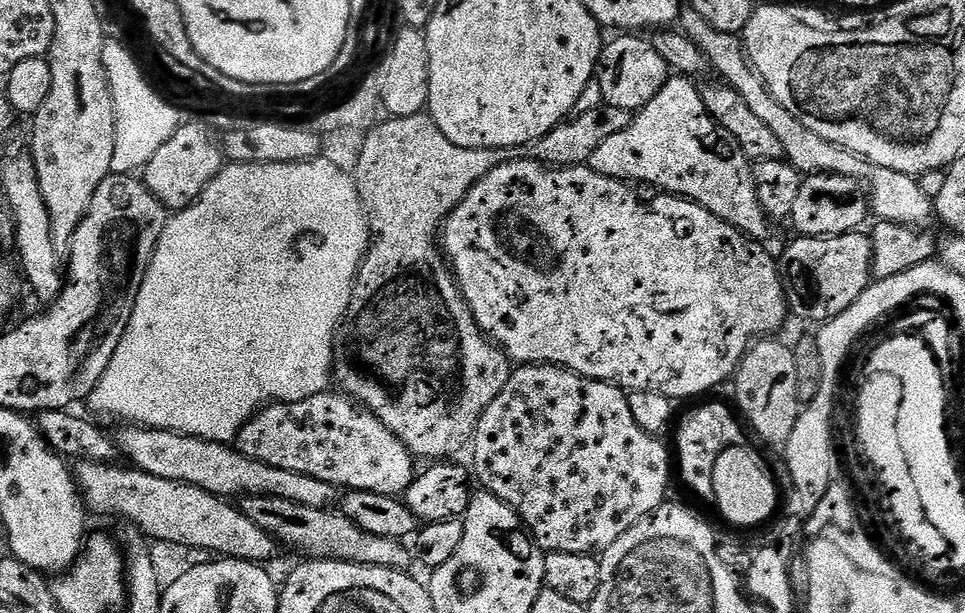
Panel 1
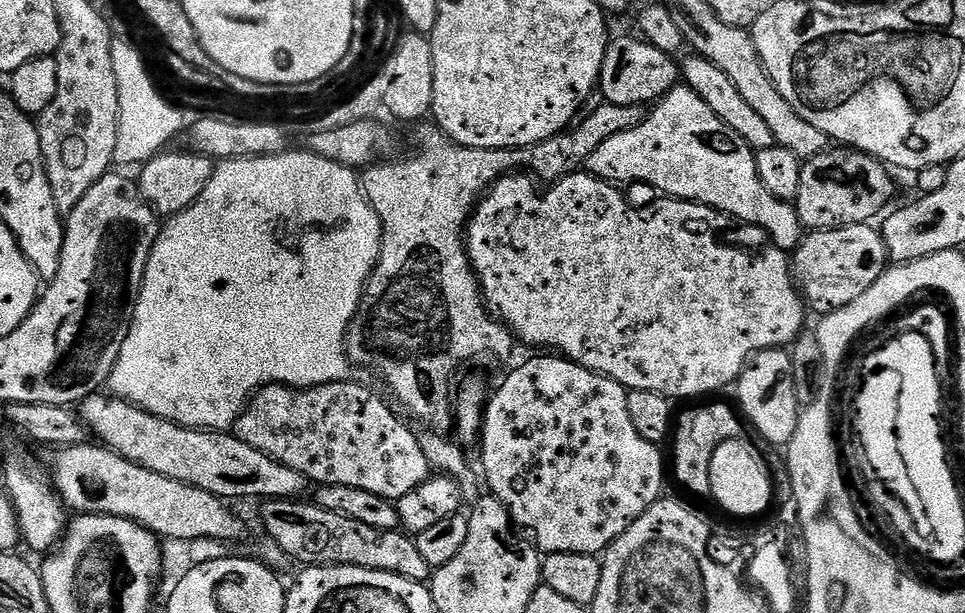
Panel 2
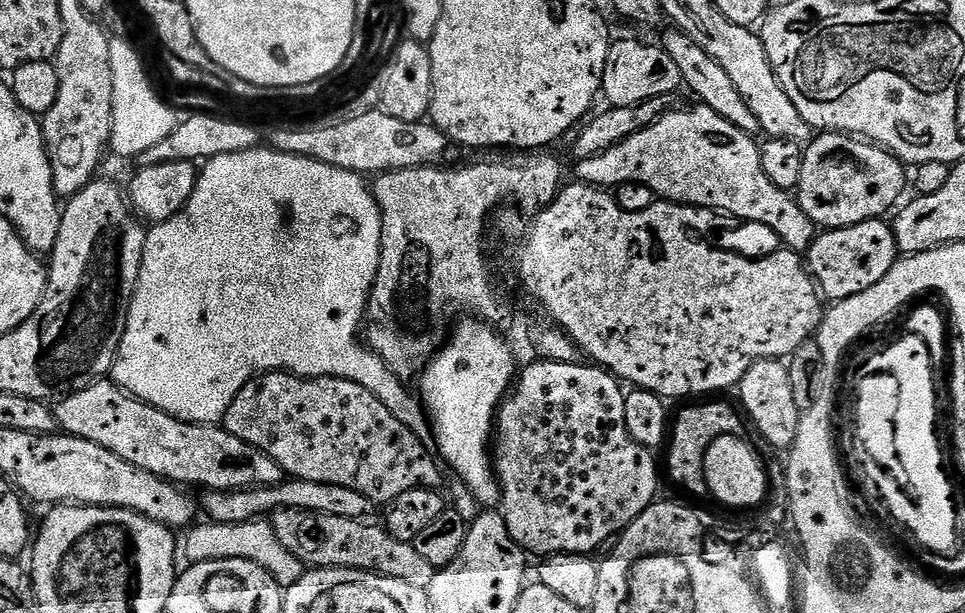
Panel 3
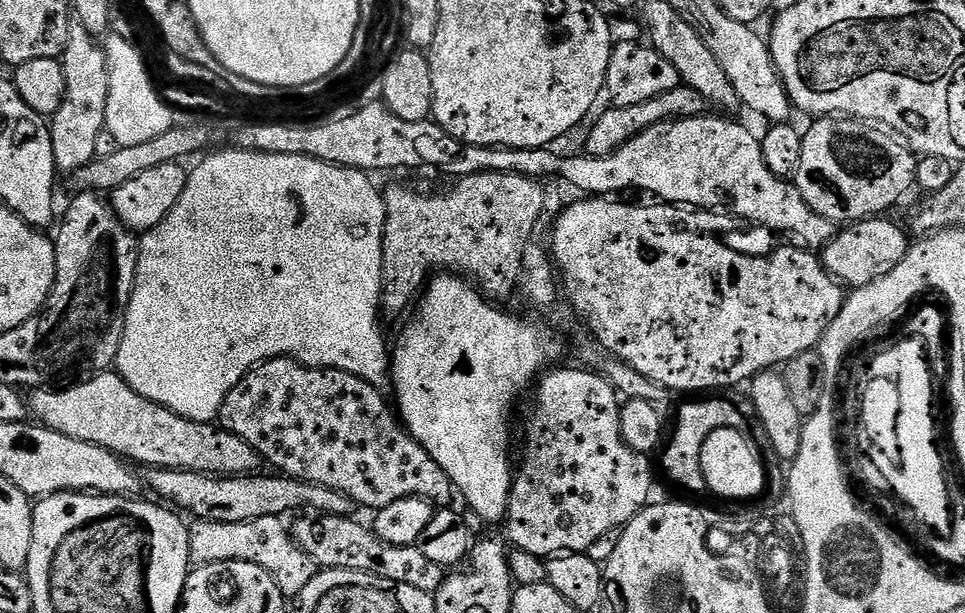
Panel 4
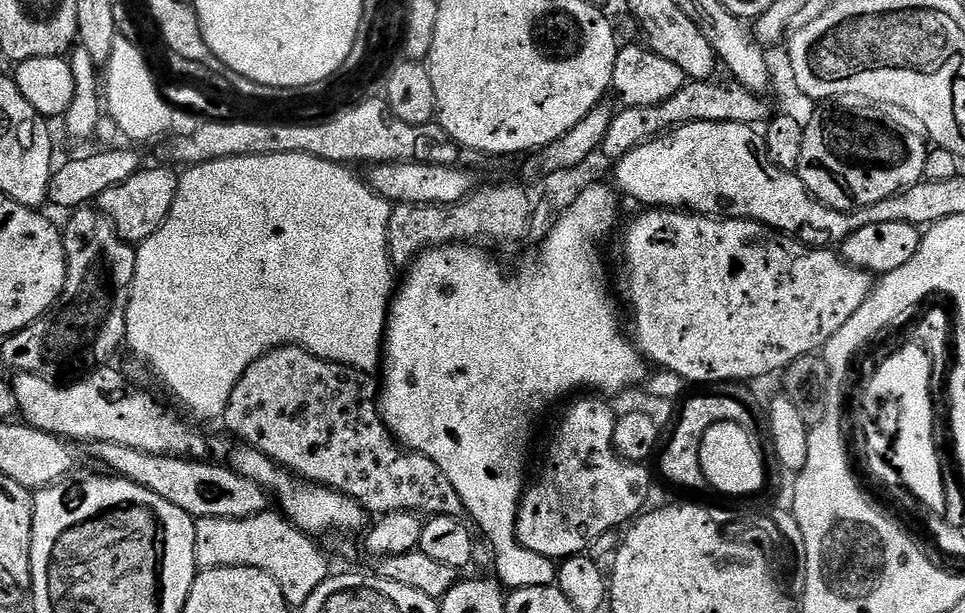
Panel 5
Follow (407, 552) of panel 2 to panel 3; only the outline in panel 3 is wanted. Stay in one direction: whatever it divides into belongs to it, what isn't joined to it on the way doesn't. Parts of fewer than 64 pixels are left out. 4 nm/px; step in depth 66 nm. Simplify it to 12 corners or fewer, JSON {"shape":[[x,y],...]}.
{"shape":[[284,508],[278,542],[313,569],[425,590],[438,571],[387,527]]}

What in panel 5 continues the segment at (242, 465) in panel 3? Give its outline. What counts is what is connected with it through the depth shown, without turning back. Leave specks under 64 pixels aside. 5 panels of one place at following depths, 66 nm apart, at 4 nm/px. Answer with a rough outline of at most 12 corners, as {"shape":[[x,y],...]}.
{"shape":[[116,368],[65,388],[15,373],[23,423],[202,460],[208,440]]}

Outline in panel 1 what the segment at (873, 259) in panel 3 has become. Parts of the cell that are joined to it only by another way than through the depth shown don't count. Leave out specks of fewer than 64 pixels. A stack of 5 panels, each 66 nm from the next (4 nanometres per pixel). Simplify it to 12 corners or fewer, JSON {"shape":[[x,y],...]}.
{"shape":[[797,235],[779,253],[789,313],[823,326],[873,283],[872,238]]}

